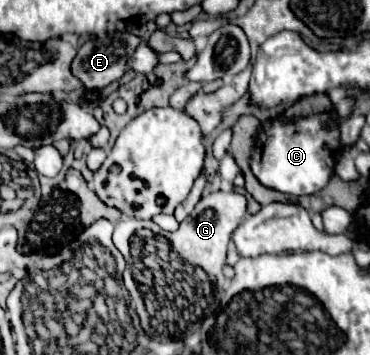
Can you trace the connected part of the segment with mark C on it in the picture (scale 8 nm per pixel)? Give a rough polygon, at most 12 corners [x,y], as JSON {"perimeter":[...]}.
{"perimeter":[[333,115],[269,119],[251,171],[265,187],[311,195],[339,151]]}

